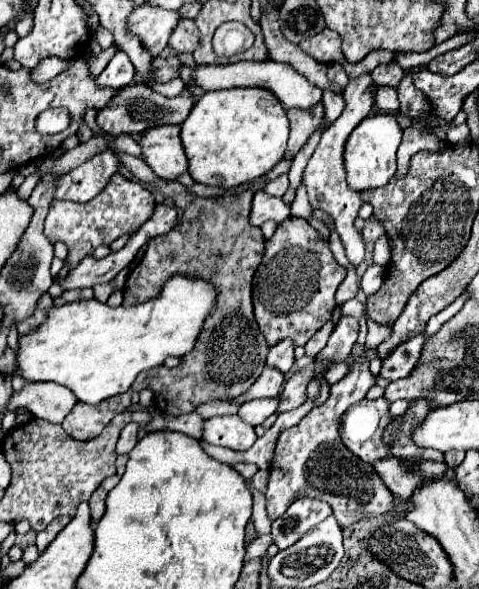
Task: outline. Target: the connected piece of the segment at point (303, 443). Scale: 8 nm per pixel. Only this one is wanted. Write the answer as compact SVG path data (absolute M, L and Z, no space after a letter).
M364 347L360 355L354 355L350 373L330 387L330 397L324 405L312 409L298 425L280 433L266 491L266 511L270 519L280 517L298 497L314 497L326 501L332 507L340 527L348 527L354 521L388 511L398 511L400 515L406 515L406 511L410 509L410 503L396 499L376 475L376 471L368 463L360 461L352 451L348 451L338 435L338 423L342 413L354 401L364 399L366 391L374 385L374 375L368 371L368 353L370 349Z

